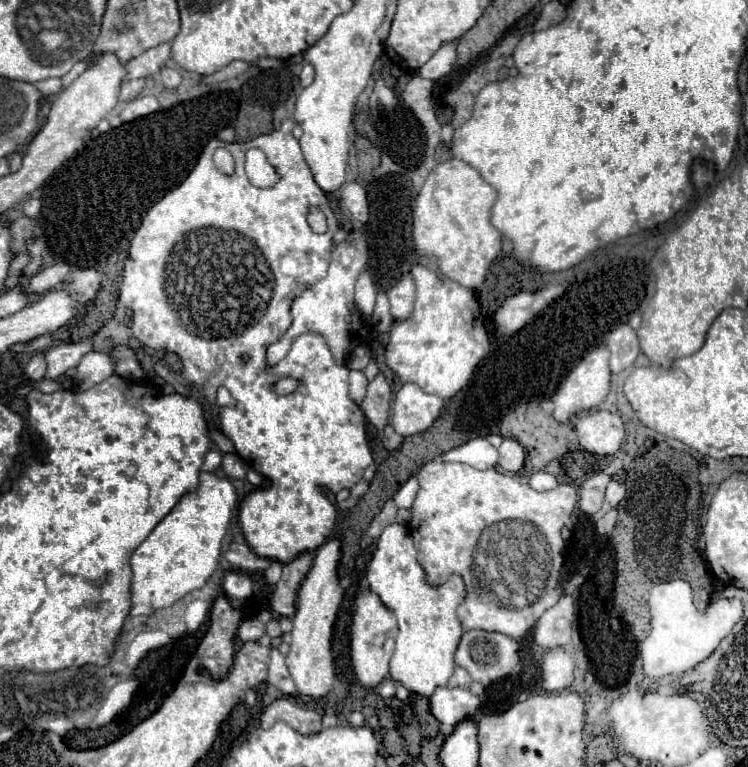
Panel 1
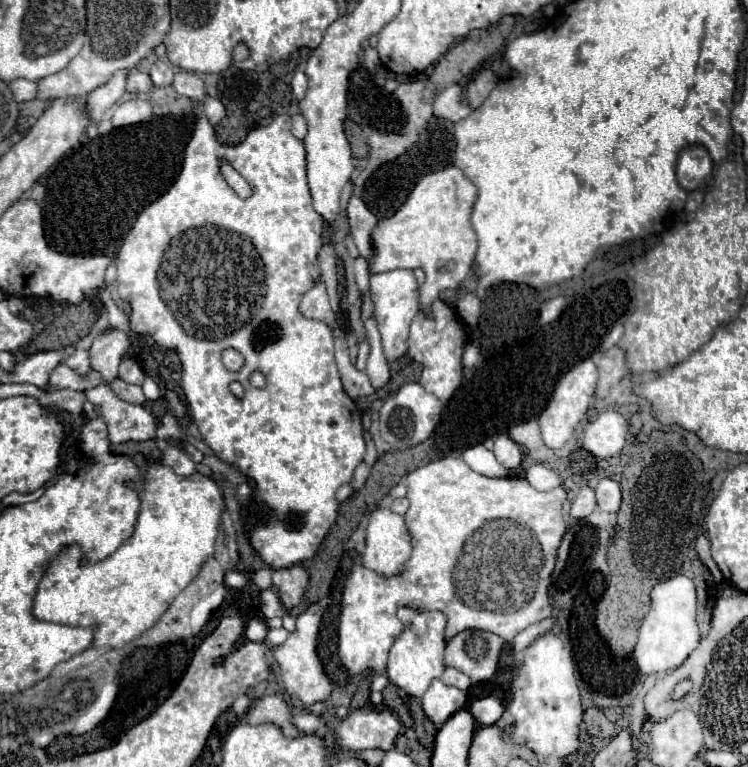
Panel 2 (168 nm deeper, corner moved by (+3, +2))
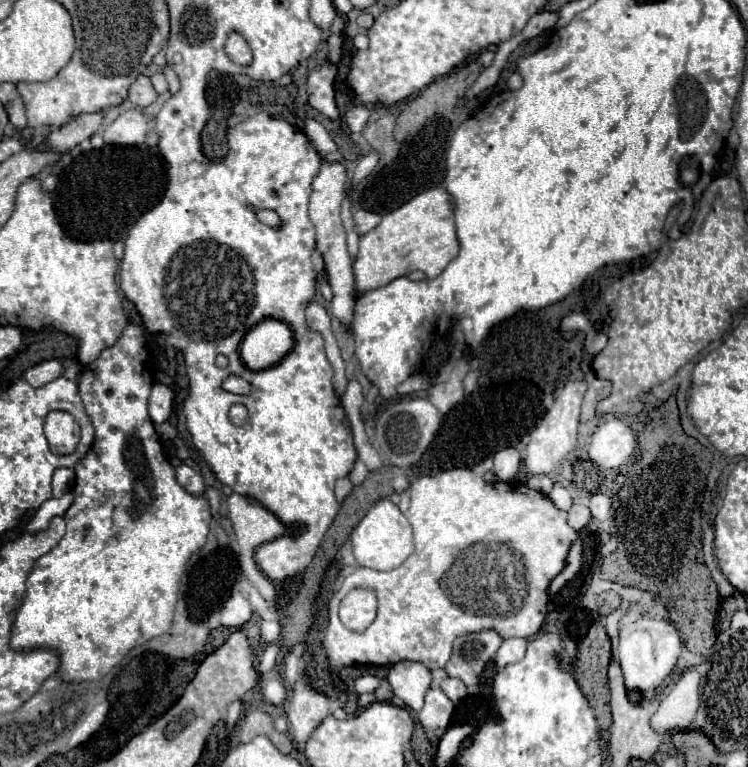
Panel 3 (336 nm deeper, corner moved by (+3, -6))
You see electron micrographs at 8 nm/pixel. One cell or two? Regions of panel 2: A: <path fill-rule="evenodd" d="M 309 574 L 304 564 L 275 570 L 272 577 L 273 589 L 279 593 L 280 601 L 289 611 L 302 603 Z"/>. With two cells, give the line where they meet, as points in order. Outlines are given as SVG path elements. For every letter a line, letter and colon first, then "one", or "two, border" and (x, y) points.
A: one

